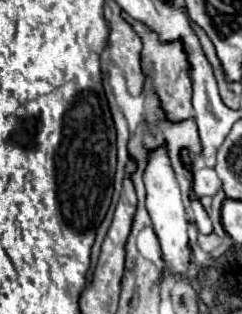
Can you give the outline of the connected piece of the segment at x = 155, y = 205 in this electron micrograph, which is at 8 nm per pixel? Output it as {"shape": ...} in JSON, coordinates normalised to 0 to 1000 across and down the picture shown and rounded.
{"shape":[[[653,468],[645,481],[612,487],[612,519],[603,519],[603,545],[595,545],[595,589],[603,589],[603,666],[620,678],[628,723],[661,761],[678,831],[719,876],[760,876],[785,850],[785,818],[793,818],[793,799],[777,780],[777,691],[769,691],[769,666],[752,646],[727,551],[702,525],[702,500],[694,500],[686,468]]]}

